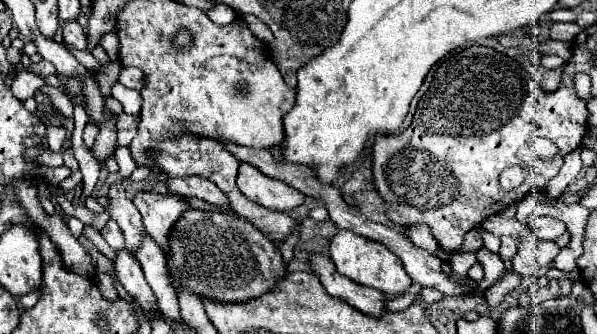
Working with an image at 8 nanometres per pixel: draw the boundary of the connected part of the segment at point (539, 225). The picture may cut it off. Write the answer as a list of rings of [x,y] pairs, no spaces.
[[[529,217],[529,229],[537,235],[537,239],[549,241],[557,241],[563,233],[567,233],[565,223],[555,217]]]

